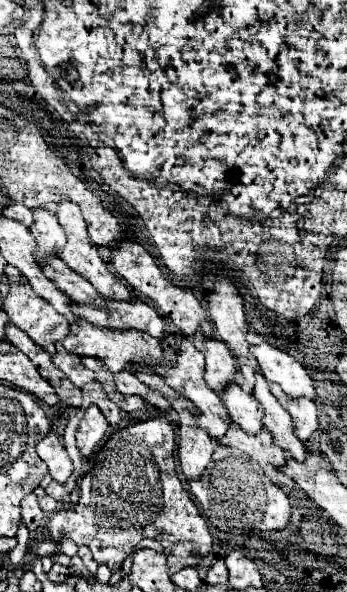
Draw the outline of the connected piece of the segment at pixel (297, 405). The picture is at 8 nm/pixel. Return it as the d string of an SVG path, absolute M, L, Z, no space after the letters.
M272 384L270 391L276 396L281 406L290 412L296 436L304 442L310 440L316 434L318 424L320 424L316 404L312 400L292 400L277 384Z

